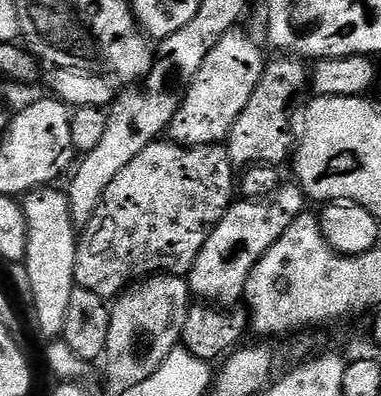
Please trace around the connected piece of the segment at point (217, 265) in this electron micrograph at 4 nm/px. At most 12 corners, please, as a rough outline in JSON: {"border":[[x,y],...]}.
{"border":[[297,182],[235,201],[188,273],[230,309],[260,257],[307,210]]}

